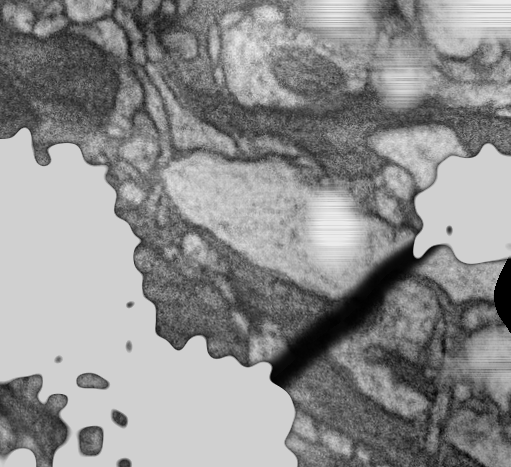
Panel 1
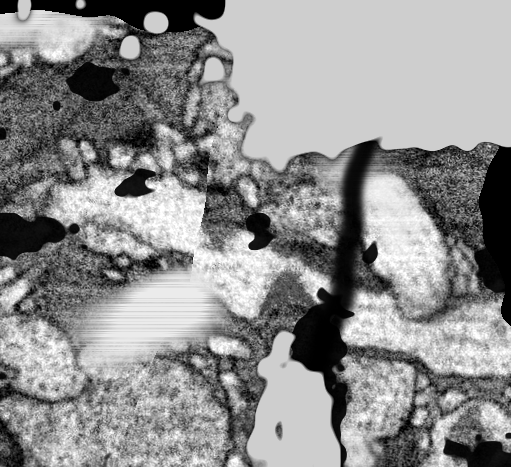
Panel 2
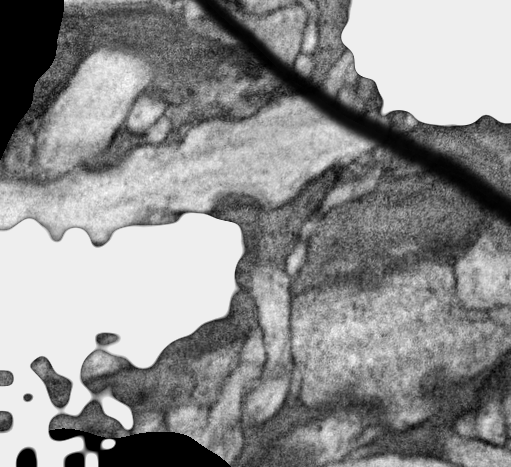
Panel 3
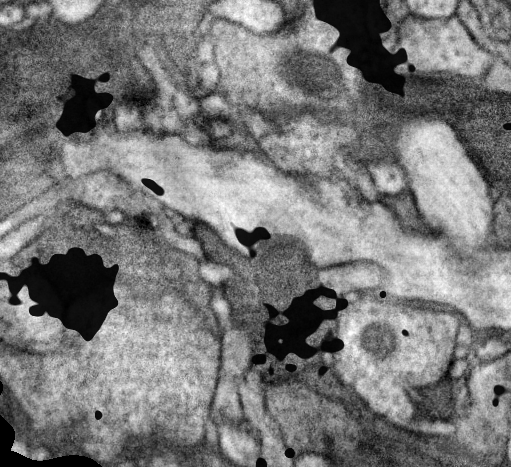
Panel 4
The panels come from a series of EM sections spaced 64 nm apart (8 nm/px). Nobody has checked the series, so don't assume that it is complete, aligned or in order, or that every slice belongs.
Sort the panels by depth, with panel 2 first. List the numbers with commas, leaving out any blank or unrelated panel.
2, 4, 3, 1

